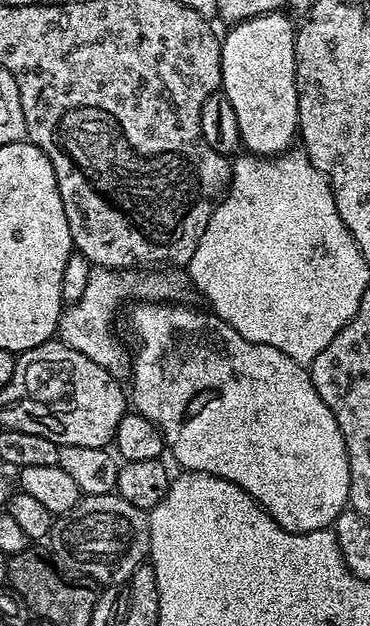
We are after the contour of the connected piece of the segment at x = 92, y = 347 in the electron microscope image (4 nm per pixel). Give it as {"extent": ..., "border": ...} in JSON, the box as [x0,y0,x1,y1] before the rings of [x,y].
{"extent":[56,268,177,380],"border":[[[97,268],[94,274],[85,282],[81,295],[74,306],[66,305],[61,318],[57,322],[56,337],[66,346],[75,348],[75,352],[83,352],[87,360],[95,360],[103,369],[109,371],[114,378],[121,380],[130,373],[131,354],[125,351],[125,346],[117,342],[113,335],[113,321],[117,318],[117,309],[128,298],[156,302],[158,300],[173,300],[177,294],[177,282],[169,272],[146,272],[141,268],[127,270],[107,270]]]}

